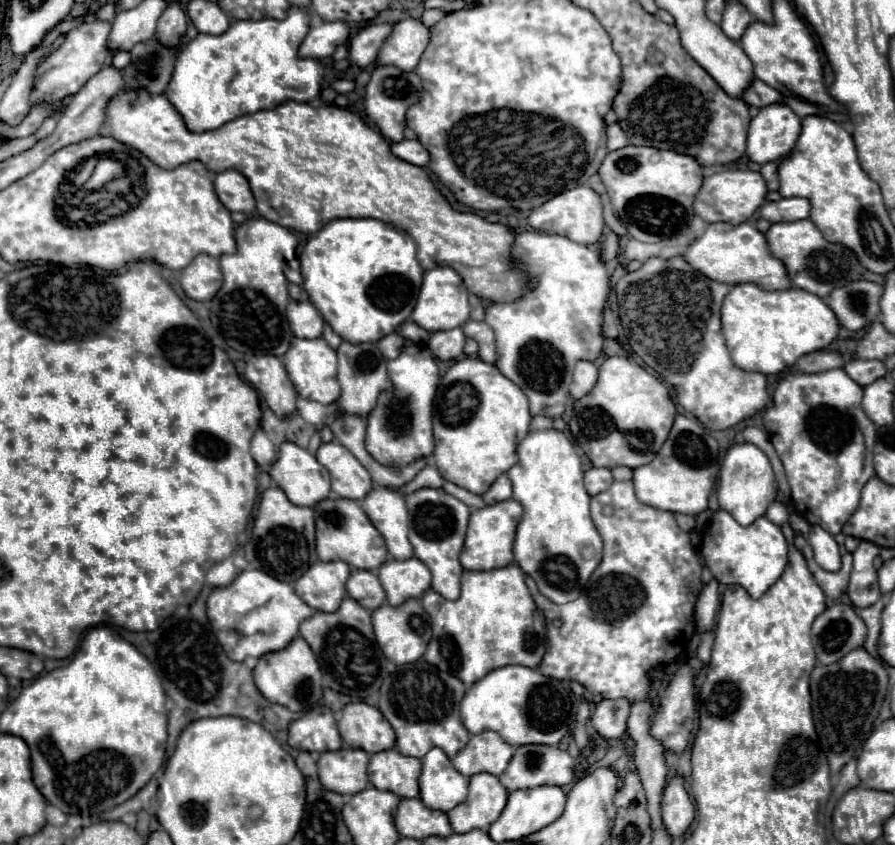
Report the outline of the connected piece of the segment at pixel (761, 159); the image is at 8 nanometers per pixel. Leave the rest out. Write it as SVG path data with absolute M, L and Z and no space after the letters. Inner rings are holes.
M786 104L762 108L760 114L750 122L746 156L758 164L782 160L782 156L794 148L798 128L802 128L800 118Z

